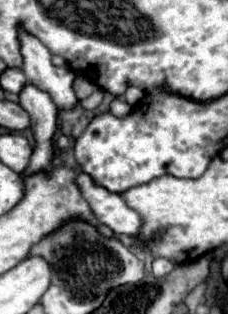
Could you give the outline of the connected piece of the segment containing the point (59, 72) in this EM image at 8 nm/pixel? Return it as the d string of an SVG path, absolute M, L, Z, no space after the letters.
M21 33L21 53L27 83L45 89L45 93L53 97L57 109L75 109L77 97L73 91L73 71L67 67L55 67L51 63L49 49L29 33Z

